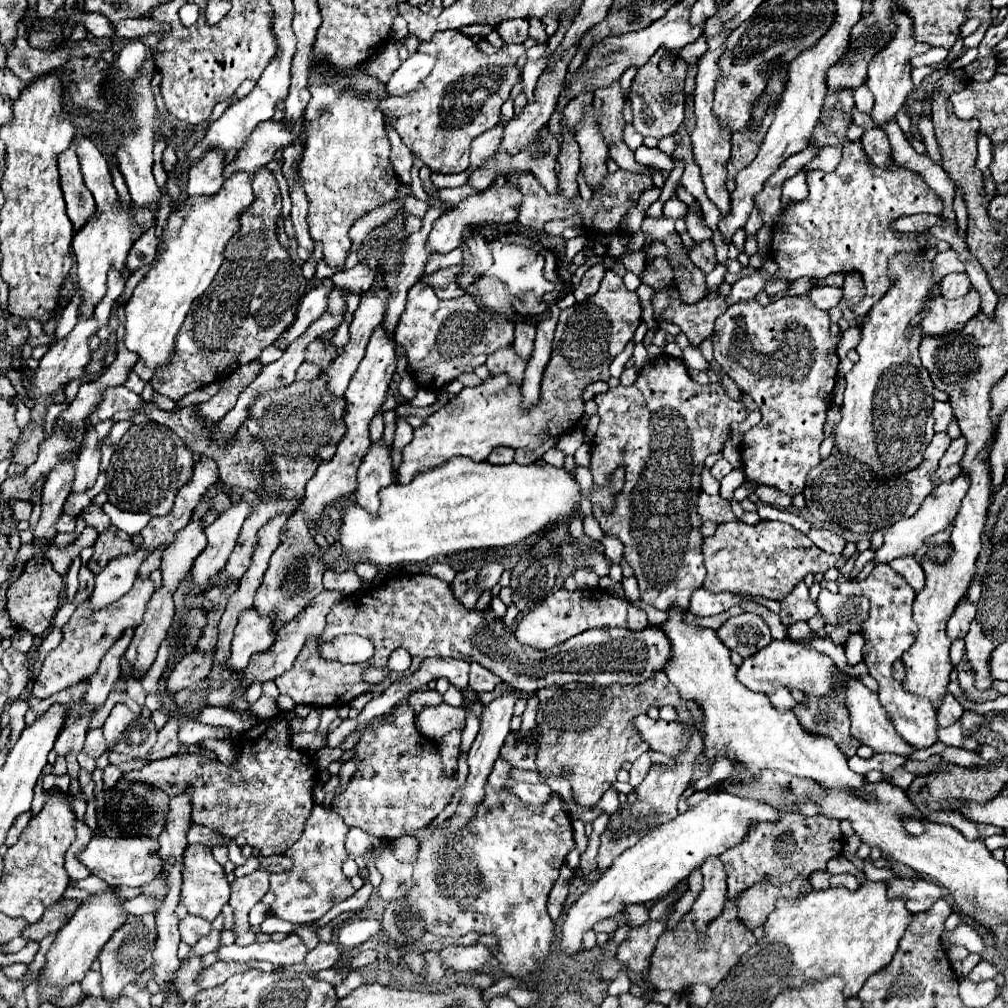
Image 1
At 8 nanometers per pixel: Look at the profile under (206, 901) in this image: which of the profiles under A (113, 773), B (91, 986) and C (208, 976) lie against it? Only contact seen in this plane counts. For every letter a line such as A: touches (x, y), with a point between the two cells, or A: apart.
A: apart
B: apart
C: apart

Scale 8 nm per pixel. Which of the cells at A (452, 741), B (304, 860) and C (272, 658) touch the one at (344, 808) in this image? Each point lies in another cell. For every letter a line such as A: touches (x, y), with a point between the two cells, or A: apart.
A: touches (442, 762)
B: touches (341, 817)
C: apart

